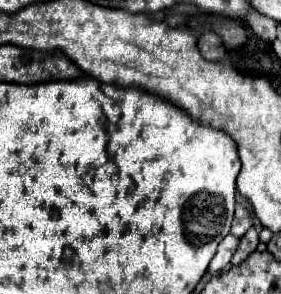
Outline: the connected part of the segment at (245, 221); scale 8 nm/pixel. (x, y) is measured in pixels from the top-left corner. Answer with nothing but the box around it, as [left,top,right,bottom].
[232,205,252,237]

